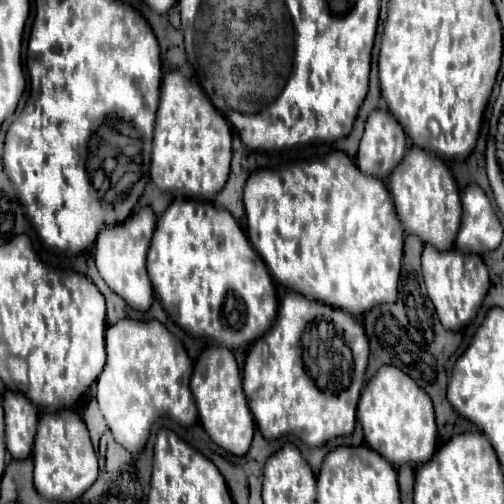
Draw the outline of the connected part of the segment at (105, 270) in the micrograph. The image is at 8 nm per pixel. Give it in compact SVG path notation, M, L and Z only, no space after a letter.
M143 208L137 214L133 214L129 220L125 220L121 228L105 228L105 232L101 232L93 248L93 258L99 276L117 296L121 296L127 302L127 306L131 306L137 312L147 312L153 302L153 286L149 284L149 276L145 270L145 256L151 244L153 230L155 230L153 210Z

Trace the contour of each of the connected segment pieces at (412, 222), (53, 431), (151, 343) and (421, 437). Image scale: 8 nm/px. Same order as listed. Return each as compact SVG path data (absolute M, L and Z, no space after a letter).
M411 148L405 154L405 160L393 170L393 176L389 176L389 192L405 234L417 236L423 244L431 244L439 252L453 248L461 222L461 198L457 184L441 158Z
M73 410L43 414L39 418L33 462L35 462L35 488L47 500L57 500L57 502L77 500L97 480L97 470L99 470L97 454L91 446L85 422Z
M123 318L107 328L105 346L107 364L97 380L95 398L115 442L131 452L131 456L137 458L143 452L157 418L169 416L185 428L197 422L197 406L190 390L193 362L183 344L161 322Z
M393 366L379 368L361 392L357 420L363 426L365 442L381 454L389 464L425 464L431 460L437 446L437 426L431 398L401 370Z

